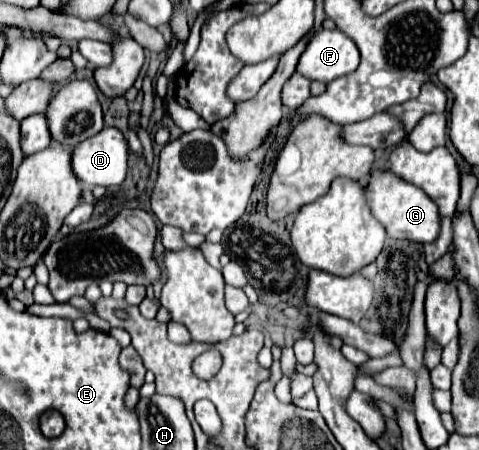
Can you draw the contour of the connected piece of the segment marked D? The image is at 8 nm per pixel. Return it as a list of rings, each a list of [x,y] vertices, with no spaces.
[[[115,127],[101,129],[101,133],[81,141],[71,151],[71,169],[73,169],[73,175],[83,185],[89,185],[89,187],[95,187],[95,185],[101,185],[101,187],[121,185],[125,175],[127,175],[127,139]]]

